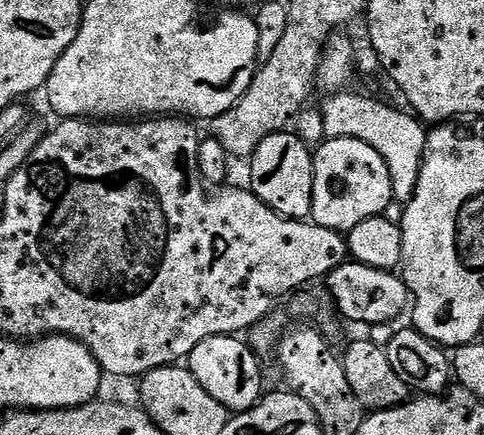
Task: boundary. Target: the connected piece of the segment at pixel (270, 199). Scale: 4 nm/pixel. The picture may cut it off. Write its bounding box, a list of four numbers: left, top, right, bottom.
[249,131,315,221]

